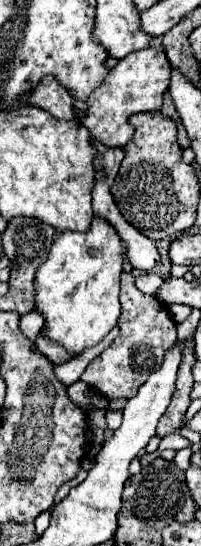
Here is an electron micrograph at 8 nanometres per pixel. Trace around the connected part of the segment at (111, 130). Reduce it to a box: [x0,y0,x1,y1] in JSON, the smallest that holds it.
[81,46,171,148]

